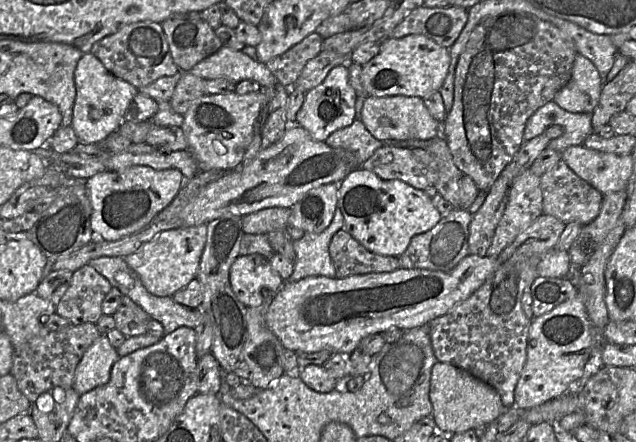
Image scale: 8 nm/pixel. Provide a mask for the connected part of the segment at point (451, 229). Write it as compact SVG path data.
M455 208L449 215L441 217L433 228L411 239L407 249L399 257L401 268L443 272L452 270L469 255L468 237L471 220L471 213L460 208Z

